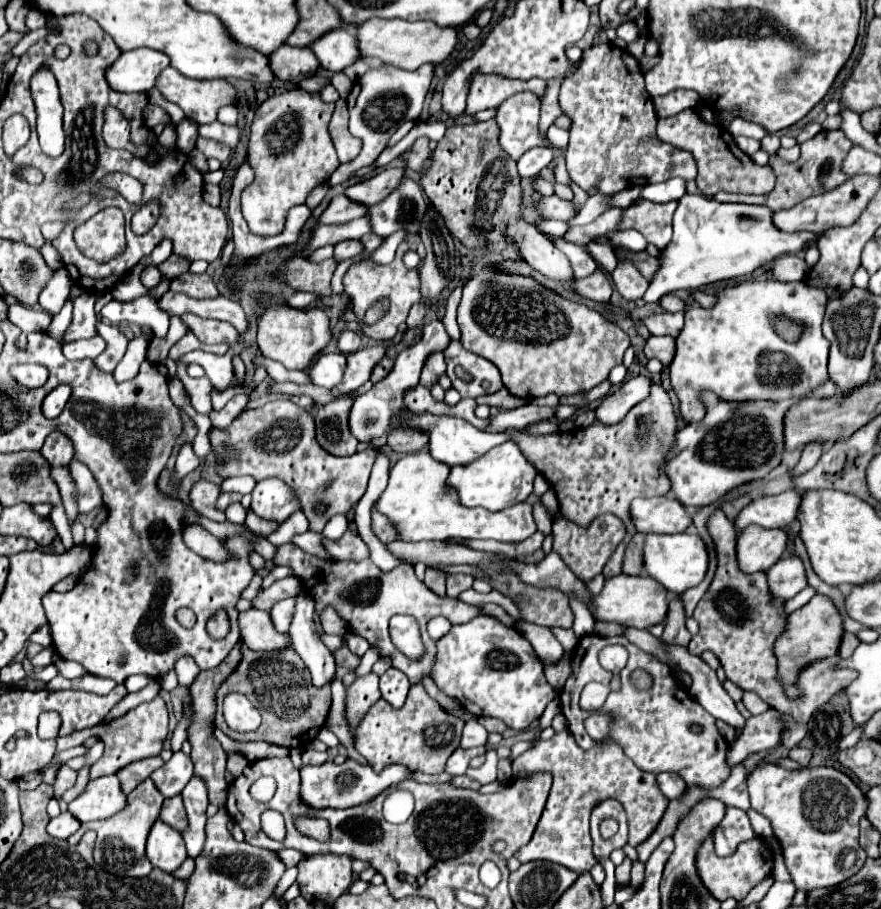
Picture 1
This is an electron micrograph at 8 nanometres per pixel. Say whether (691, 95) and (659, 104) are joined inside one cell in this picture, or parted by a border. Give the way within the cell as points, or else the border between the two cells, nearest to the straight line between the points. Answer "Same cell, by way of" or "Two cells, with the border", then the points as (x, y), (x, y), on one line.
Same cell, by way of (671, 105)

